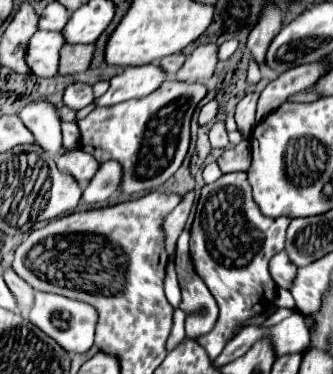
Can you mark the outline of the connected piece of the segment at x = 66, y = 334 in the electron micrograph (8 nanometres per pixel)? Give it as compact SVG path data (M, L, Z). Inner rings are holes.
M36 291L36 301L30 311L30 321L46 335L50 335L68 353L86 353L94 345L96 309L88 303L80 303L76 299L68 299L62 295Z

